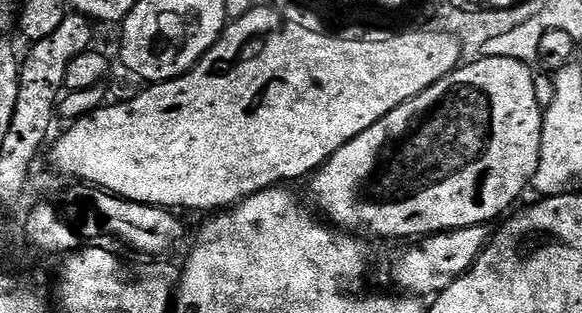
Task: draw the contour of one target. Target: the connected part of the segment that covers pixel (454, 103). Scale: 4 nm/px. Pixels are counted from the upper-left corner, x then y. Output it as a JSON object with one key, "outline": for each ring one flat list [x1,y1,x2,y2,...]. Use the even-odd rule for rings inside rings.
{"outline":[[485,58,468,61,458,68,446,74,437,84,425,88,413,100,393,108,389,116,377,120,373,128,365,128,361,136,349,140,334,156,328,158,314,174,310,175,306,183,307,194,311,197,311,202,316,206,324,219,330,222,332,227,344,232,350,232,356,236,372,234,375,238,411,238,407,240,422,240,433,234,442,234,444,230,460,230,470,226,481,226,491,224,498,214,506,215,511,205,523,194,523,189,532,185,535,177,535,169,539,163,539,153,543,143,543,115,544,107,539,106,539,94,535,91,535,78,531,75,532,67,526,62,518,62,512,58]]}

